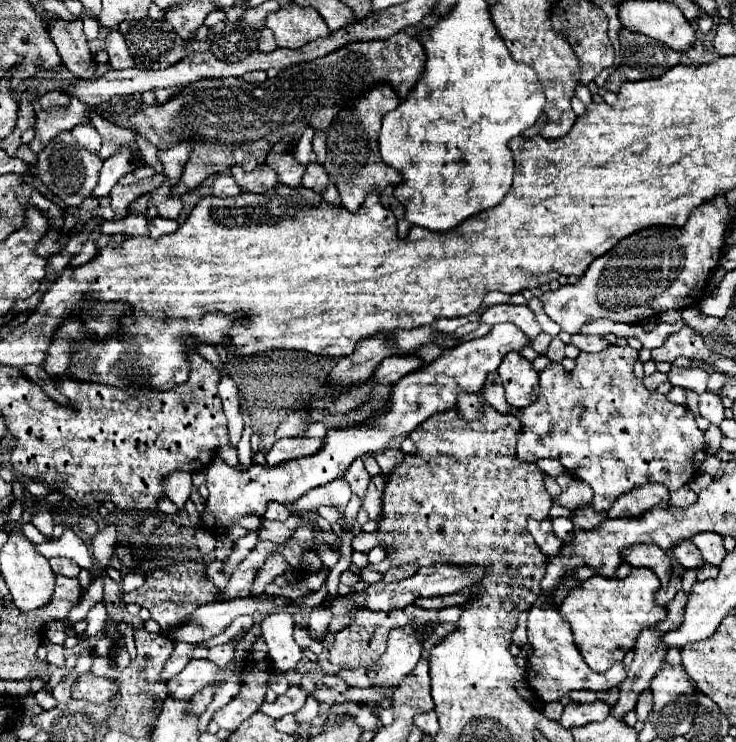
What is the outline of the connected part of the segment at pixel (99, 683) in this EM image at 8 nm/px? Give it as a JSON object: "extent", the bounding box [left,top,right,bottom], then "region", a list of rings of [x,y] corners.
{"extent":[72,676,116,704],"region":[[[82,676],[72,684],[72,698],[86,700],[92,704],[108,702],[114,694],[116,694],[116,684],[112,678]]]}

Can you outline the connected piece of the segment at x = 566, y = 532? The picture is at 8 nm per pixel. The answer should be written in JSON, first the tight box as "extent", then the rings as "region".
{"extent":[552,518,574,542],"region":[[[554,518],[554,520],[552,520],[552,526],[554,526],[556,536],[562,538],[562,542],[568,542],[568,540],[572,538],[572,532],[574,532],[572,520],[566,520],[566,518]]]}

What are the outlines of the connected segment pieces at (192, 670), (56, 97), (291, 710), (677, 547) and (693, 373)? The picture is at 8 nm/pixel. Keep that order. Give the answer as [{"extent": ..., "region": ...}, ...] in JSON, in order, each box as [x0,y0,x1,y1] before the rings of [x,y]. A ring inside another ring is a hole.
[{"extent":[168,660,218,700],"region":[[[192,660],[188,666],[168,682],[168,694],[180,700],[190,700],[198,690],[210,686],[218,674],[218,666],[210,660]]]},{"extent":[38,90,68,110],"region":[[[50,90],[44,96],[38,98],[40,106],[44,106],[44,110],[50,110],[52,106],[68,106],[68,94],[64,94],[62,90]]]},{"extent":[260,686,306,718],"region":[[[290,686],[286,694],[278,696],[274,702],[264,702],[260,706],[260,712],[272,716],[272,718],[282,718],[286,714],[296,714],[306,702],[306,692],[300,688]]]},{"extent":[670,540,704,568],"region":[[[678,540],[670,550],[684,568],[698,568],[704,564],[702,554],[700,550],[696,550],[696,544],[692,540]]]},{"extent":[668,366,710,394],"region":[[[672,366],[668,376],[670,376],[672,386],[684,386],[684,388],[690,388],[690,390],[702,394],[702,392],[706,392],[706,384],[708,384],[710,374],[698,366],[690,366],[690,368]]]}]

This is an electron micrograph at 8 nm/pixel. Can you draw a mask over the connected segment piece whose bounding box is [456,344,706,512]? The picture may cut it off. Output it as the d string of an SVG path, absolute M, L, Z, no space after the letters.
M608 344L598 354L580 352L576 358L576 368L572 374L566 374L560 362L552 362L540 372L540 396L528 408L508 406L504 398L504 388L498 372L488 374L482 390L476 394L462 394L456 402L456 410L466 420L480 418L480 400L486 400L502 414L514 414L524 426L524 434L518 438L516 456L526 462L536 462L540 458L556 458L560 464L574 476L586 480L592 486L594 498L592 504L596 510L606 512L620 494L626 494L638 486L660 482L668 490L678 490L700 472L700 466L706 458L704 432L696 426L692 410L684 404L675 404L666 400L664 394L648 392L642 380L632 376L632 368L638 360L638 350L630 346Z

